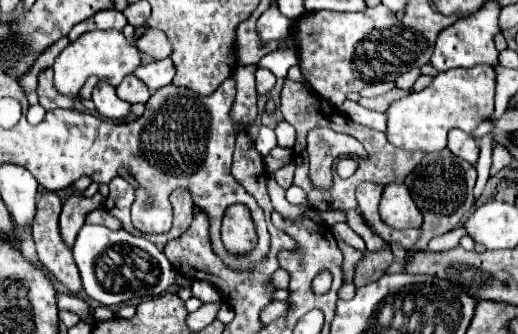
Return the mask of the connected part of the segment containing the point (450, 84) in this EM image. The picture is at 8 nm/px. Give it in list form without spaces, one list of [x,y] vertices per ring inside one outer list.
[[[474,65],[470,69],[448,69],[438,73],[430,85],[418,93],[410,93],[404,99],[390,105],[386,111],[388,131],[386,137],[392,145],[404,151],[440,151],[446,147],[446,135],[458,127],[466,133],[476,129],[494,111],[494,87],[496,73],[492,65]]]

